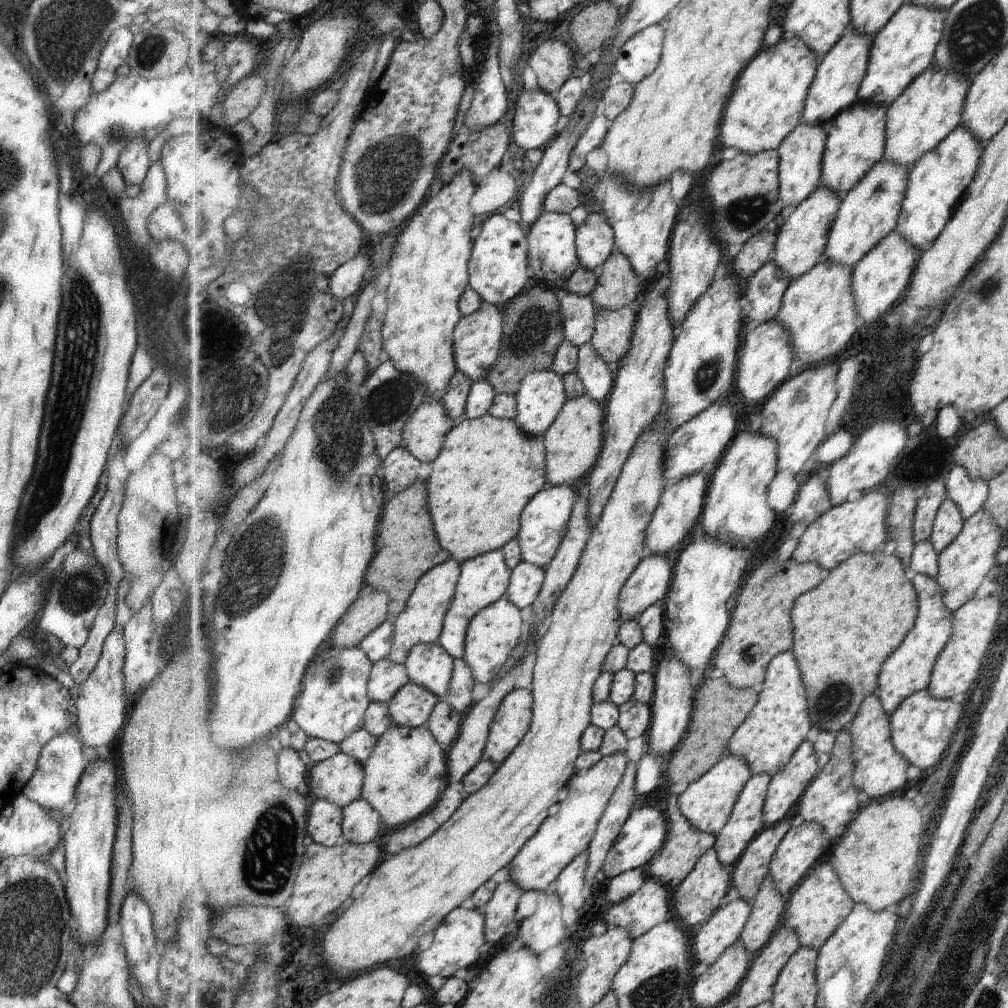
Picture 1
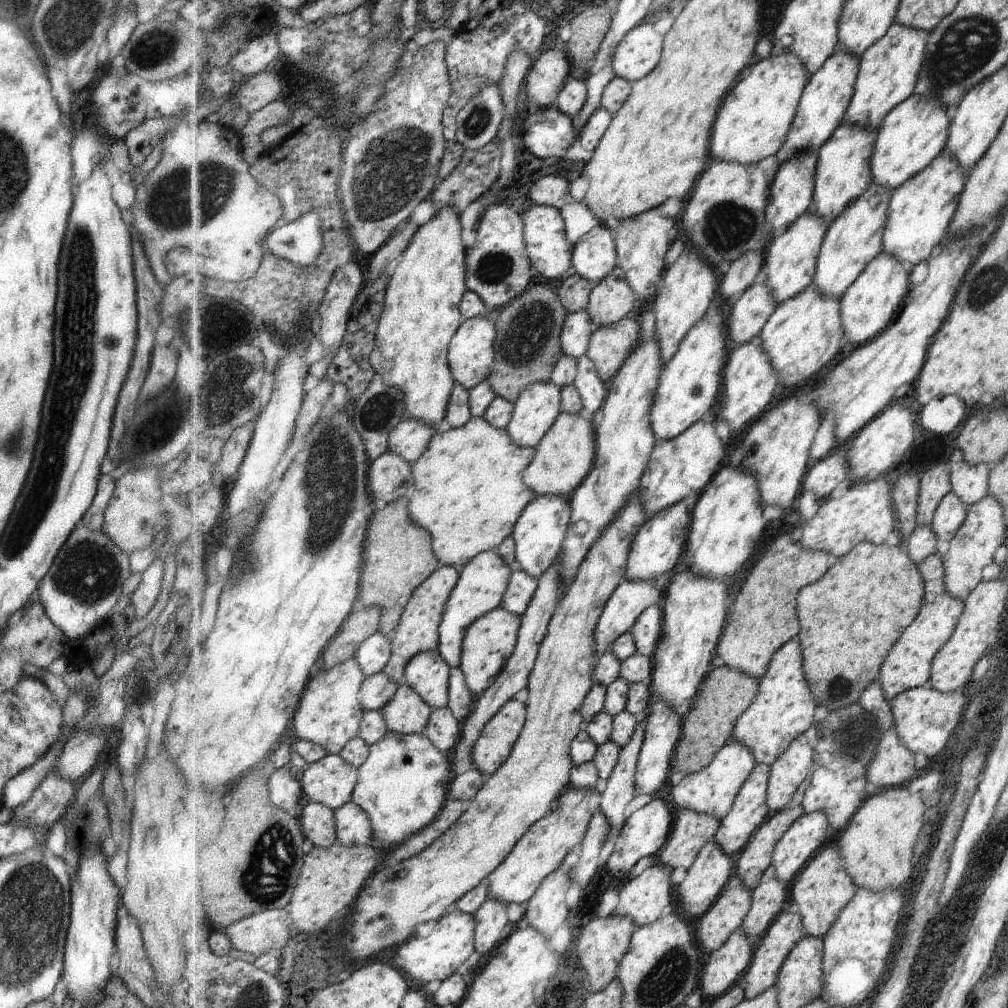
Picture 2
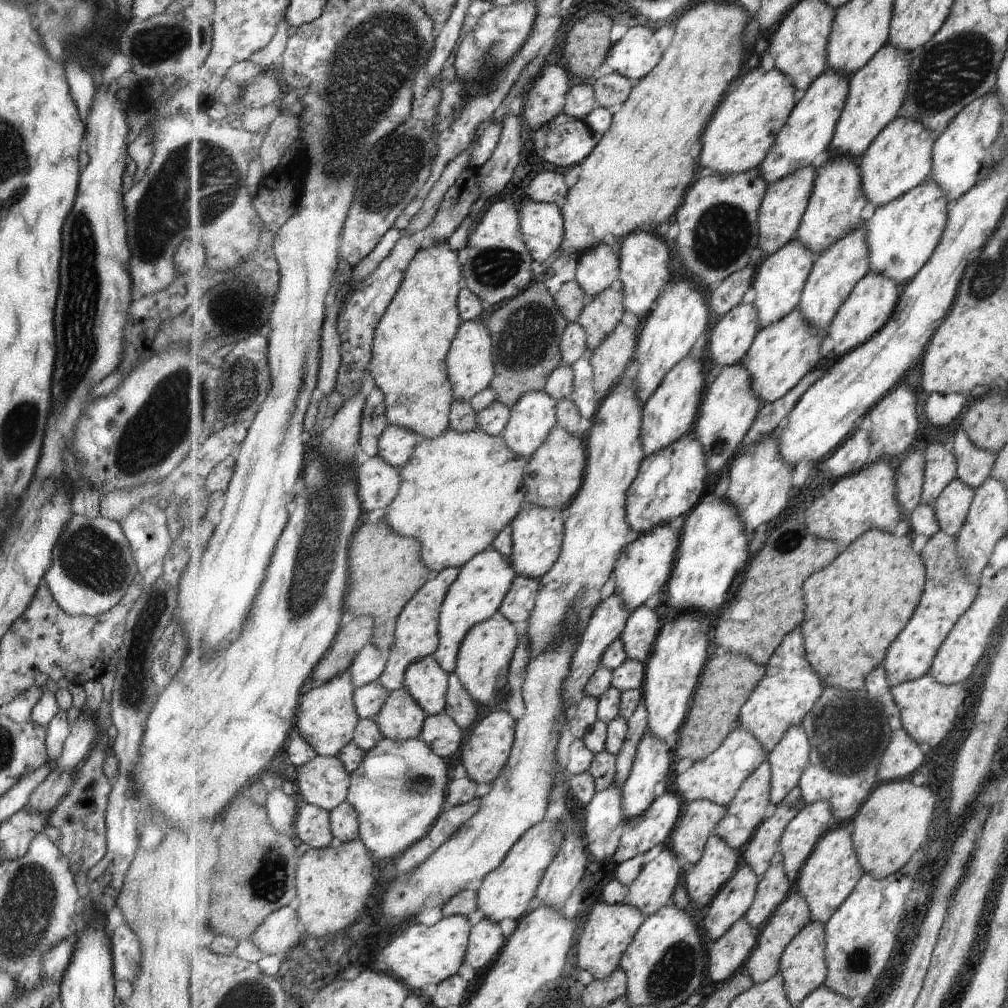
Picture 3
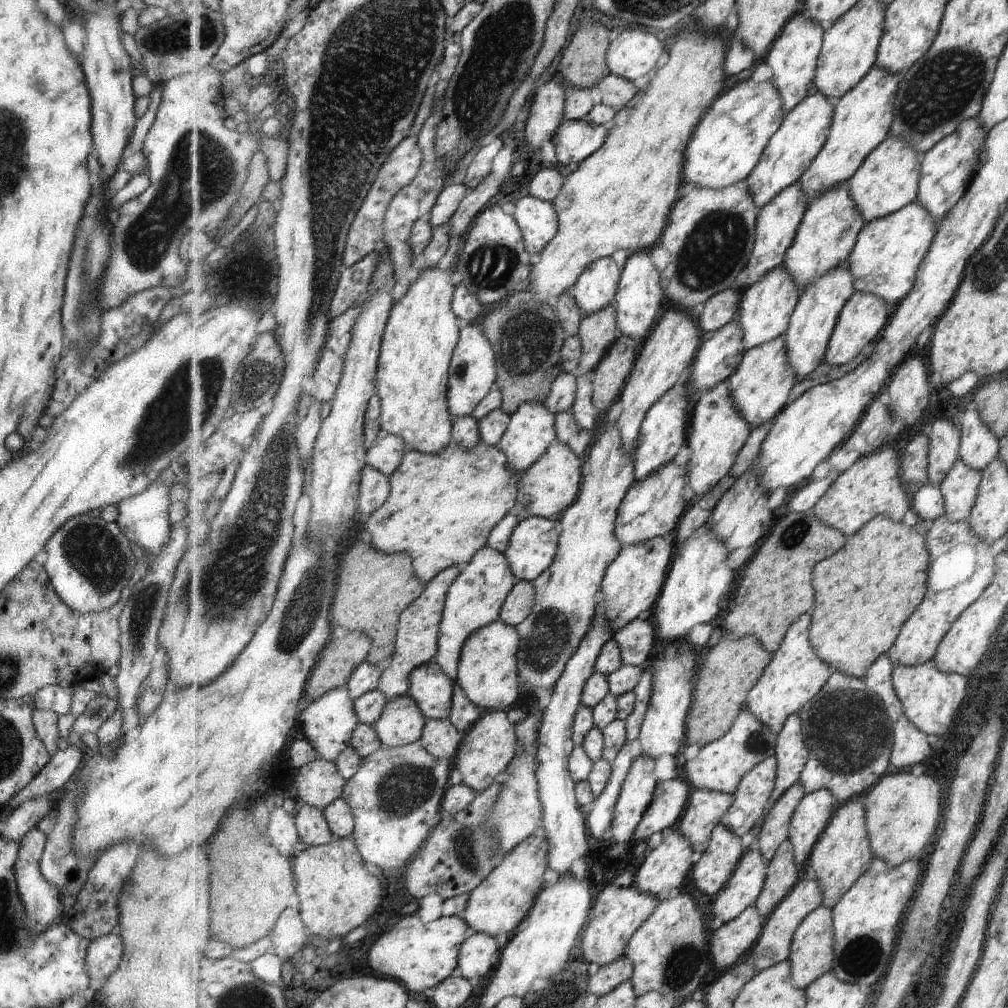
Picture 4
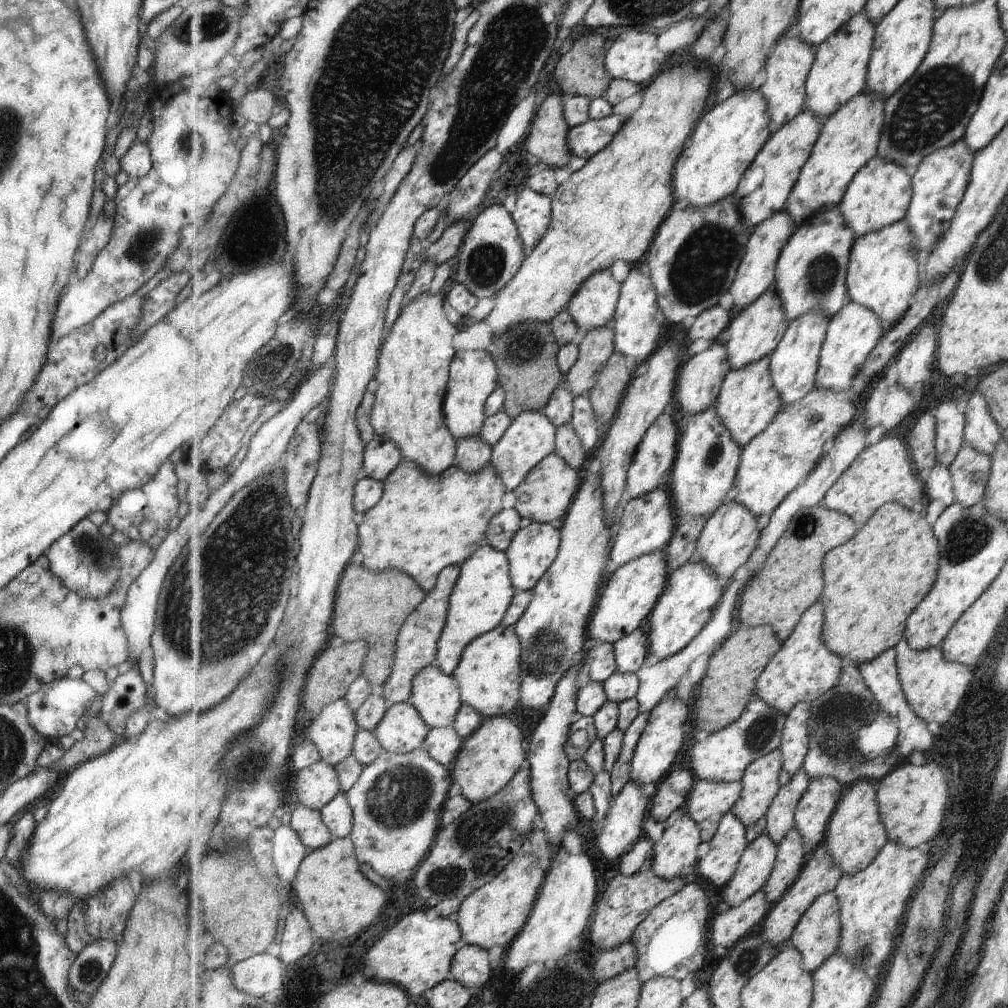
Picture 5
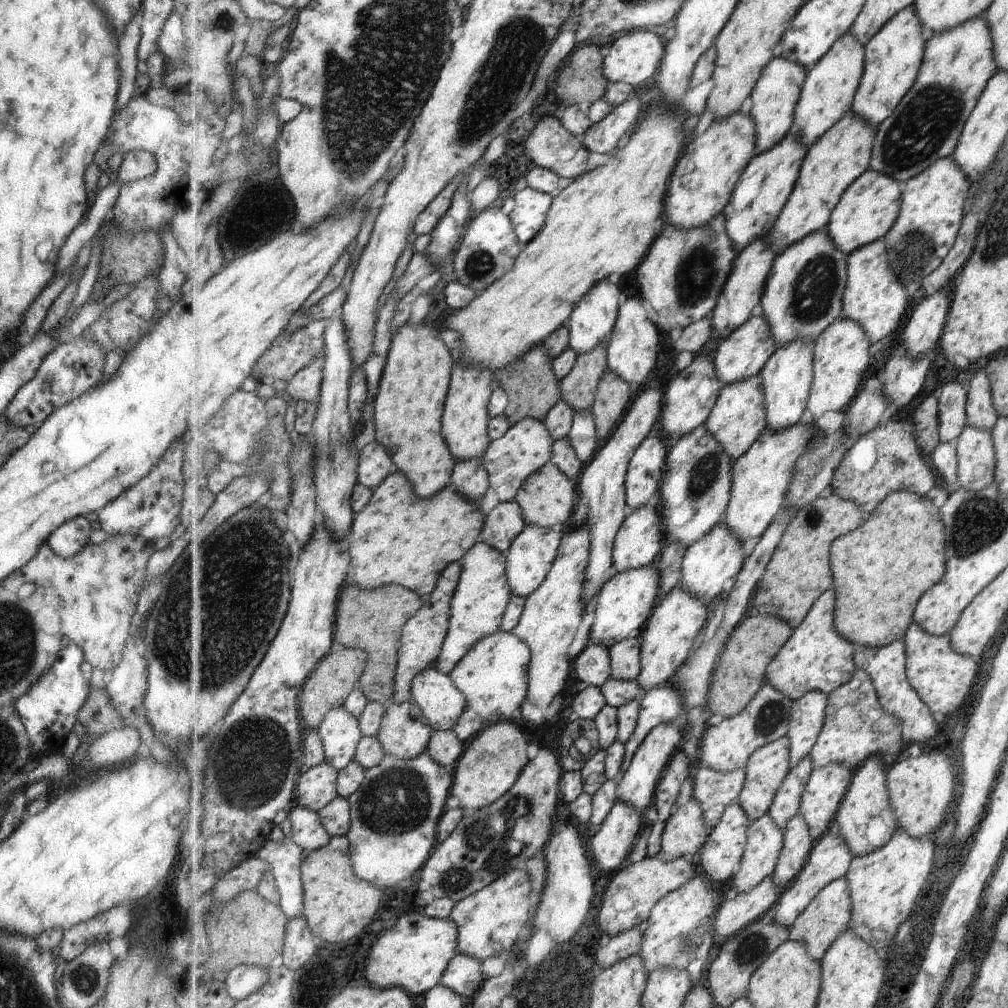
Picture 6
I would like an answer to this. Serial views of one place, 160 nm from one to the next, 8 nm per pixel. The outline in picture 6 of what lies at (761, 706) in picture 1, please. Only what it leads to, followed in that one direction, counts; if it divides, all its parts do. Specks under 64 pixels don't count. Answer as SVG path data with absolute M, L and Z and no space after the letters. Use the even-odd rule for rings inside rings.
M833 586L816 600L807 618L794 630L793 636L766 670L767 683L771 683L792 701L803 698L809 691L821 691L829 695L851 682L853 674L859 669L855 661L855 646L836 629L836 602Z

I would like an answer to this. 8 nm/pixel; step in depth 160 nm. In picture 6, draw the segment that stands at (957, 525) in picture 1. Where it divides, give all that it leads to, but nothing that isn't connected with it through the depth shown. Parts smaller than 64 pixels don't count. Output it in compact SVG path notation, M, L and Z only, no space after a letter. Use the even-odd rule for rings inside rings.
M969 427L955 442L958 478L966 491L980 491L995 479L995 444L989 431Z

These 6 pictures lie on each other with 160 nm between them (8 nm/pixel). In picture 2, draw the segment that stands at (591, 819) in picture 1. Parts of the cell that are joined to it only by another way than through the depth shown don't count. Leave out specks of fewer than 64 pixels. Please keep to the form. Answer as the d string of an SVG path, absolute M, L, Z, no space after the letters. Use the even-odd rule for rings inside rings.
M572 786L560 795L556 807L532 826L532 829L517 843L507 860L488 878L490 898L503 901L507 906L511 903L529 902L545 878L561 868L569 852L584 841L595 814L591 813L589 804L591 794L601 794L601 791L601 789Z

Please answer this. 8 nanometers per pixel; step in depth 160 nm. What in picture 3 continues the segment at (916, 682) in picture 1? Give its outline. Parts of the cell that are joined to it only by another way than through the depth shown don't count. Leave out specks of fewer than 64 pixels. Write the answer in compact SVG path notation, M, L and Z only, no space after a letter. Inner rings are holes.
M940 530L928 540L921 552L927 574L924 596L910 623L889 647L883 664L892 687L919 680L931 672L934 658L940 652L941 646L952 633L957 621L976 601L978 582L970 583L964 574L964 567L960 564L956 551L956 542L956 537Z

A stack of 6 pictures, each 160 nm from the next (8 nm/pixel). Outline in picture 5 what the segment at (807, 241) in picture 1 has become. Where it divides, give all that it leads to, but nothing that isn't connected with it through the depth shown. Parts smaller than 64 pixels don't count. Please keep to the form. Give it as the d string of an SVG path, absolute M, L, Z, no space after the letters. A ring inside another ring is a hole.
M775 288L764 292L746 309L736 313L723 337L730 354L732 368L738 369L770 356L772 352L777 350L789 325L788 312L785 310L784 302Z

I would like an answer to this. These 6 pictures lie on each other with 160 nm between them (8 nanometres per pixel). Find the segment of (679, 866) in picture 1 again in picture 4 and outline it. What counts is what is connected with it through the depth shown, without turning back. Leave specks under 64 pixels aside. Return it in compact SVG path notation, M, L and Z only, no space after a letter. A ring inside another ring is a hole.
M707 789L692 791L677 828L687 838L695 852L703 854L708 849L713 829L732 808L735 799L735 795L719 791Z

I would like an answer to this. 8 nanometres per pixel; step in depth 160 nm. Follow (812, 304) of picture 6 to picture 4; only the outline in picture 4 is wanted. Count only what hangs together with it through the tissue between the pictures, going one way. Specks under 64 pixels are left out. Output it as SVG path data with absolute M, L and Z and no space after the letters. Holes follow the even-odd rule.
M850 181L842 182L810 201L796 240L788 250L783 266L793 275L800 291L832 268L847 264L856 245L858 234L867 224L856 200L852 197Z

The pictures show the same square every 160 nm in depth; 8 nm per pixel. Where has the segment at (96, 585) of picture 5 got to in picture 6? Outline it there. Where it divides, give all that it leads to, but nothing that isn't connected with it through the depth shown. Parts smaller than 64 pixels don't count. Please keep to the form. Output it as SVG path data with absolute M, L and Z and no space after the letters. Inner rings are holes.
M76 516L73 520L61 524L53 534L47 538L49 548L61 558L69 558L87 543L87 537L92 531L85 516Z

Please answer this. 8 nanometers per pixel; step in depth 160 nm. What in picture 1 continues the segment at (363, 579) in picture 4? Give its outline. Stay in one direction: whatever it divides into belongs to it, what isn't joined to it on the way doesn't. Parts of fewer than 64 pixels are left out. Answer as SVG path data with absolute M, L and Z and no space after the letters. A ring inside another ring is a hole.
M425 477L416 480L403 492L391 496L385 505L385 522L381 522L379 549L369 567L367 583L389 595L391 622L404 611L420 578L434 566L447 562L452 555L437 536L427 496L428 482Z

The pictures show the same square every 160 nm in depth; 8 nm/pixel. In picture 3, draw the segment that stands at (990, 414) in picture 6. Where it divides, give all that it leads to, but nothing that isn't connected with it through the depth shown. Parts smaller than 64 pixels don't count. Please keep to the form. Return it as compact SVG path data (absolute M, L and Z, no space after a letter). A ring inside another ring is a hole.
M962 428L955 434L954 453L958 464L956 478L976 491L988 479L996 455L981 450Z

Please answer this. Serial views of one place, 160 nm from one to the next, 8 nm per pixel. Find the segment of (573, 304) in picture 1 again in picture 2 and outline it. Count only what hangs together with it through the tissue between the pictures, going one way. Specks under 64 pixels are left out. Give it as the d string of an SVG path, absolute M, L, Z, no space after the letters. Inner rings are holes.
M588 309L568 313L562 330L564 352L576 359L587 355L595 331L595 324Z

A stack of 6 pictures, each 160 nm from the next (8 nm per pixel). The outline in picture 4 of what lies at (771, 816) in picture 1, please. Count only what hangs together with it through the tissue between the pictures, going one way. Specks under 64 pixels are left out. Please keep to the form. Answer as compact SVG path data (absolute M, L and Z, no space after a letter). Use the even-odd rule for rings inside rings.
M793 715L788 718L784 729L778 734L776 757L778 769L776 774L776 789L771 794L769 802L765 804L765 814L757 820L753 826L753 834L758 837L761 826L768 812L775 806L784 794L800 781L801 773L809 760L809 749L805 744L803 727L799 716Z

